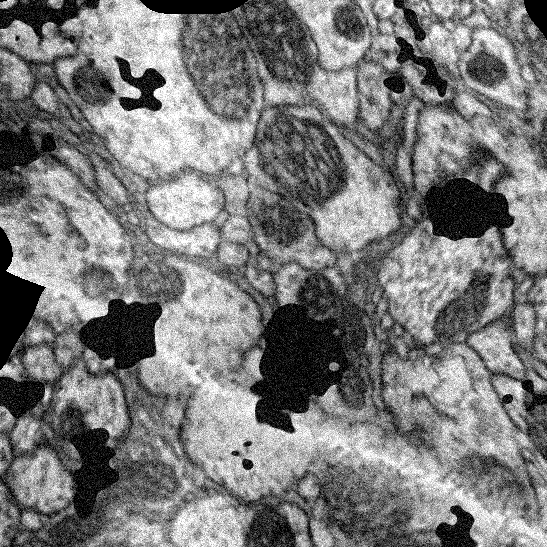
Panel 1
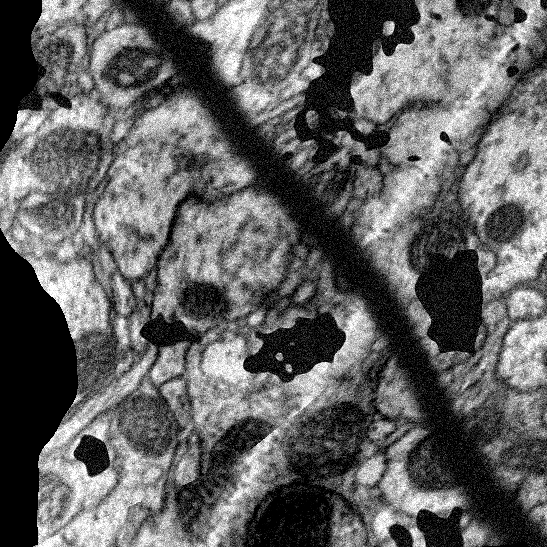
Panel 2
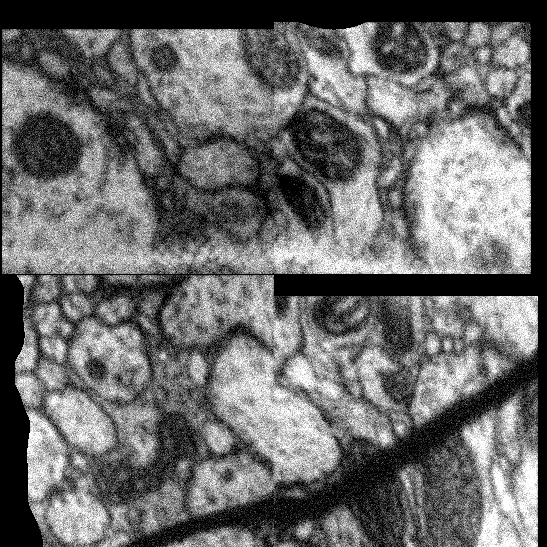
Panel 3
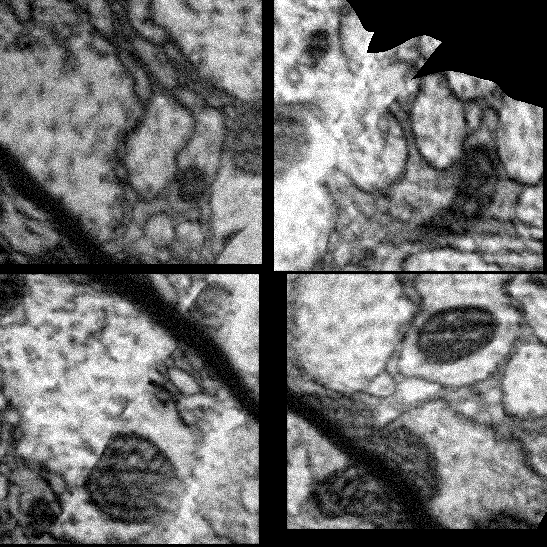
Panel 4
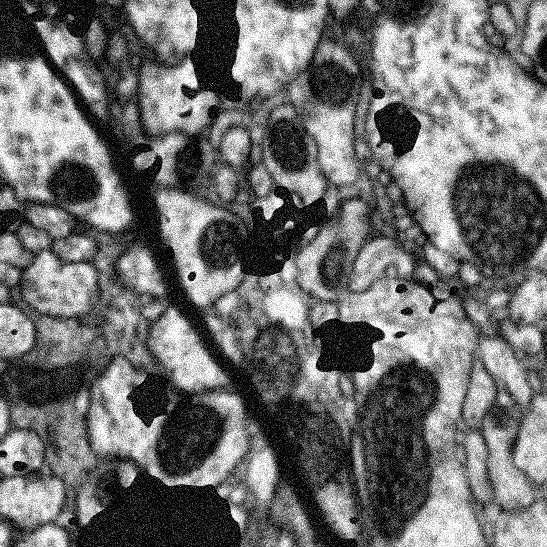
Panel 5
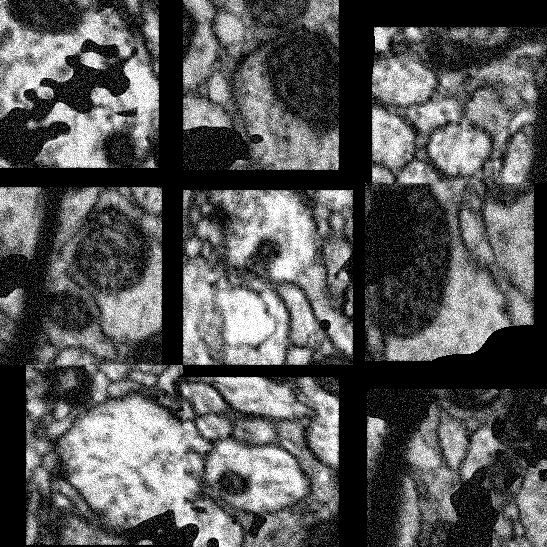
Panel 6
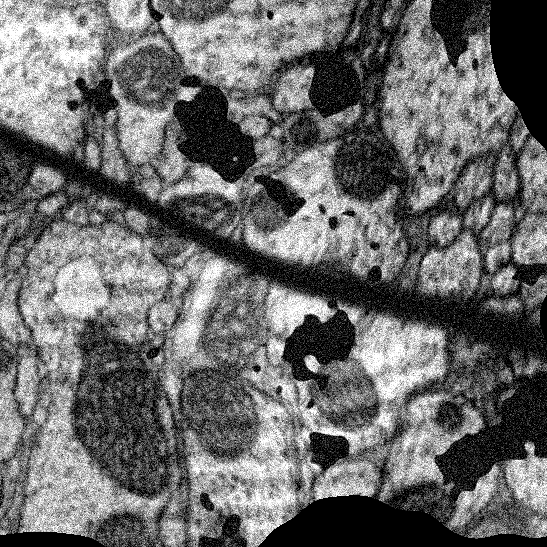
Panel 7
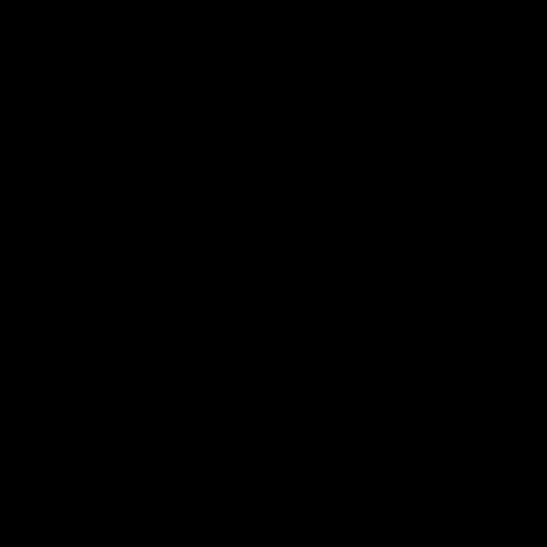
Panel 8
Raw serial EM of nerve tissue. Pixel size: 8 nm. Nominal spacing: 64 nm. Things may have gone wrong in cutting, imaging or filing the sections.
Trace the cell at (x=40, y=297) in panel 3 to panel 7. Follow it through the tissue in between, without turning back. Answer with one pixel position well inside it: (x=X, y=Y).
(x=504, y=185)

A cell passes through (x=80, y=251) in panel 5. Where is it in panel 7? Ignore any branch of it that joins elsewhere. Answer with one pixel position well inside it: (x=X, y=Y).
(x=442, y=230)

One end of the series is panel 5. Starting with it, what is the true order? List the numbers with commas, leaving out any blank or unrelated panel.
5, 4, 7, 3, 6, 2, 1

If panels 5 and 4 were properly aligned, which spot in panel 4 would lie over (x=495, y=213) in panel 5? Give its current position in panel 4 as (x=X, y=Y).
(x=128, y=469)

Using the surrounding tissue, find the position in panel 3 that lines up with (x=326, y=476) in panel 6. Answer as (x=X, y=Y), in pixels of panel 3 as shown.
(x=166, y=357)

